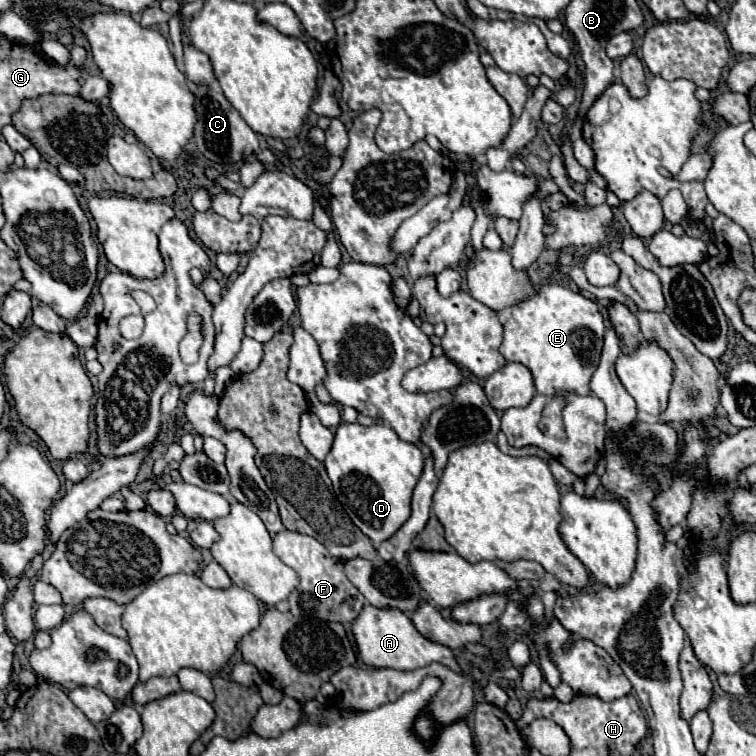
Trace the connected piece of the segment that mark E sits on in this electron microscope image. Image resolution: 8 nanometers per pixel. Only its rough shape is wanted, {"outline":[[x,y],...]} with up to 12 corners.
{"outline":[[543,284],[511,306],[499,352],[539,394],[589,394],[597,302]]}

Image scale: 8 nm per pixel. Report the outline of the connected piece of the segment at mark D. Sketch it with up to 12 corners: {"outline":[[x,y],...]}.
{"outline":[[341,422],[335,496],[379,544],[411,514],[423,452],[385,424]]}

